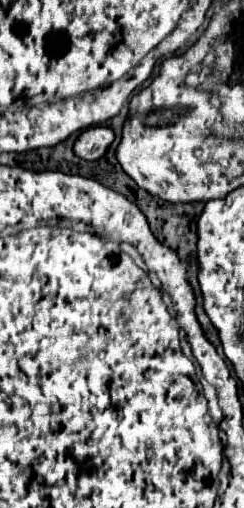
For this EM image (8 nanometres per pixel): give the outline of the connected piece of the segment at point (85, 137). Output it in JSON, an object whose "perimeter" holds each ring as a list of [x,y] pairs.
{"perimeter":[[[93,126],[89,130],[83,130],[77,136],[73,150],[79,158],[93,162],[93,160],[99,160],[105,154],[105,150],[111,146],[113,140],[115,140],[115,134],[113,134],[111,128]]]}

